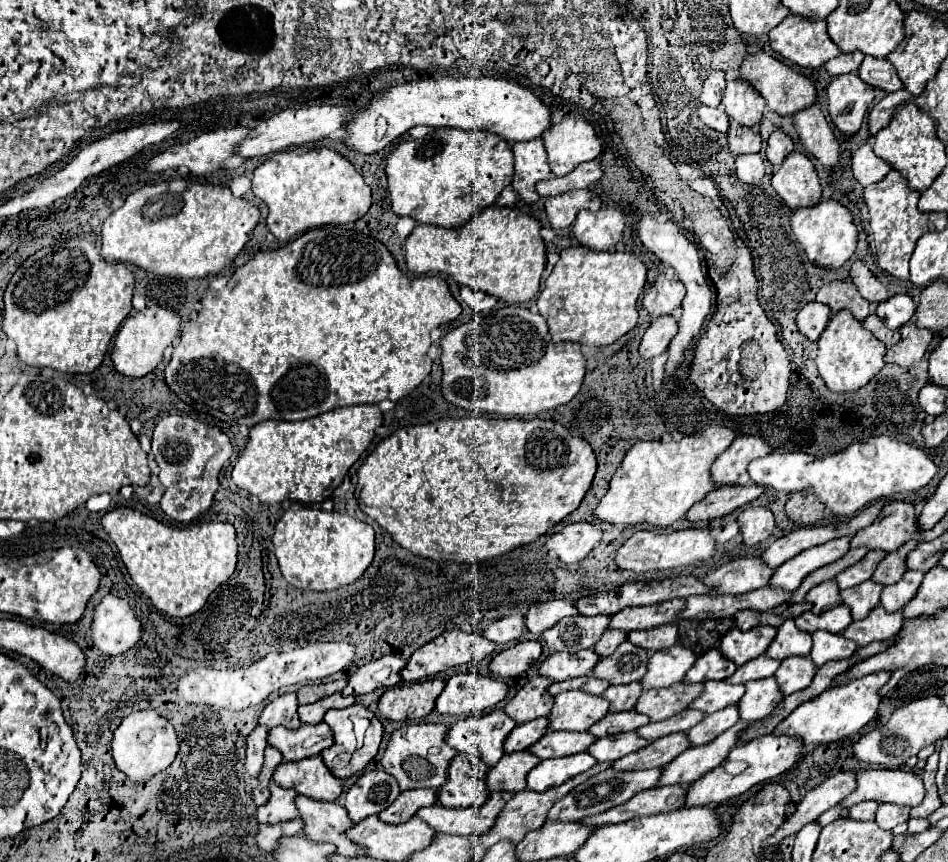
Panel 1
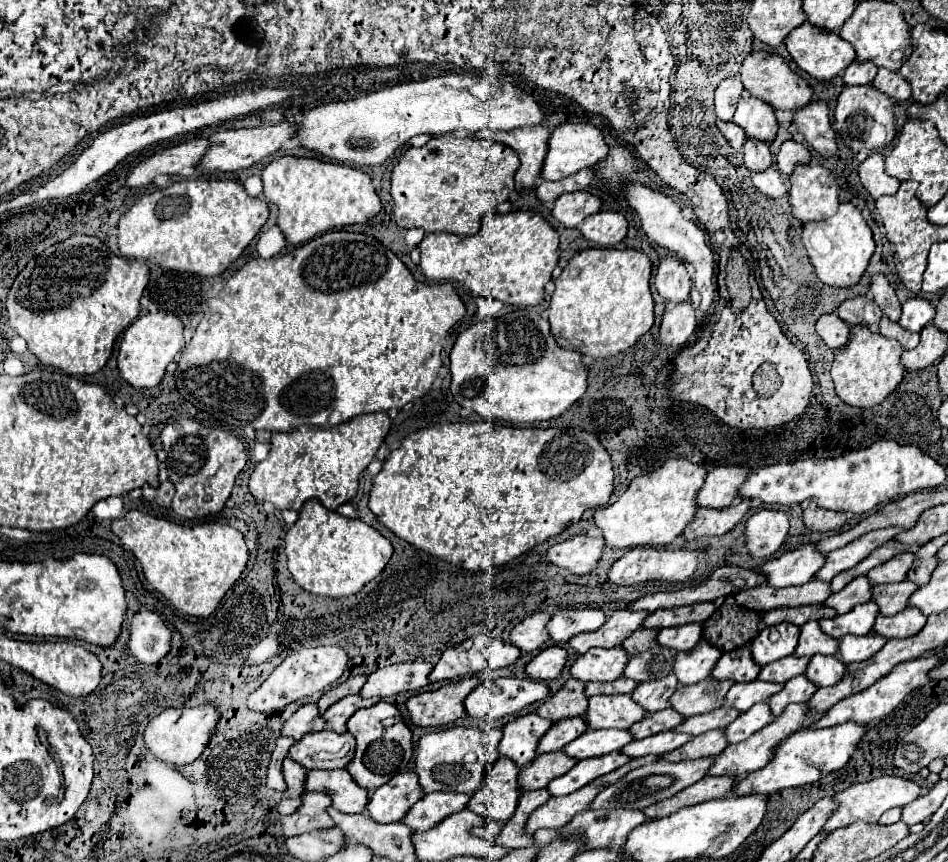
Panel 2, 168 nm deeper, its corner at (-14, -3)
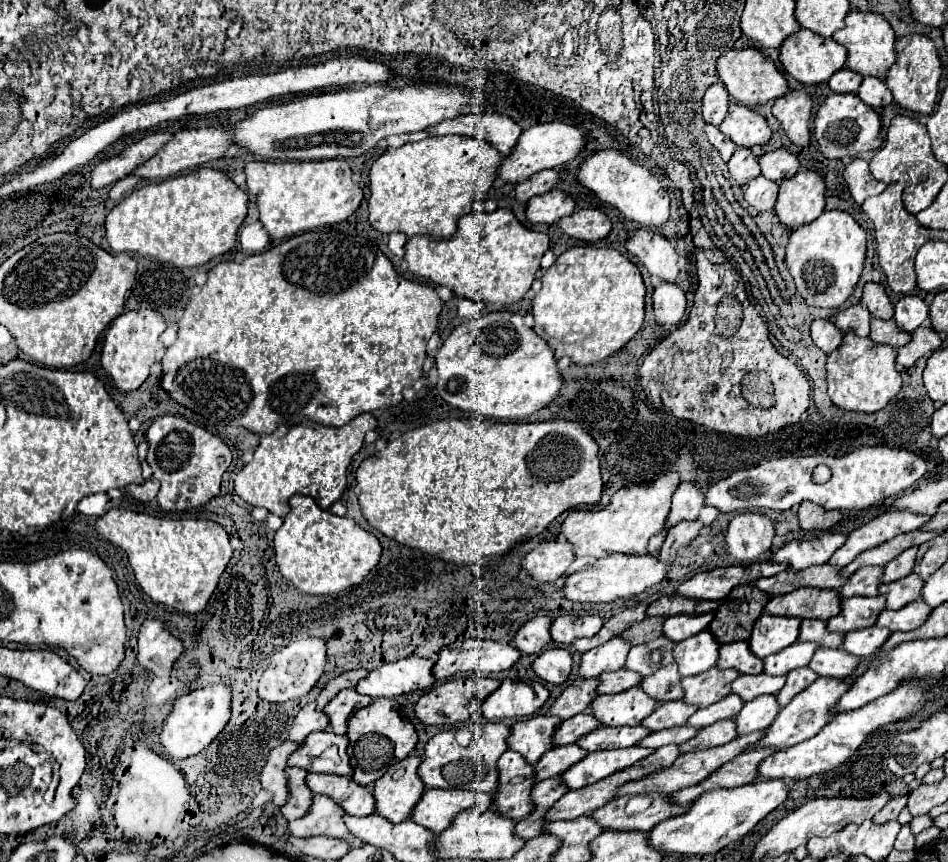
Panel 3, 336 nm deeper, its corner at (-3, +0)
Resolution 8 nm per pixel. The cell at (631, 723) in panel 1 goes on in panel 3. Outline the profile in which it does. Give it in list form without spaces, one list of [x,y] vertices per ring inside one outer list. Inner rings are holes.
[[[680,700],[664,702],[664,704],[658,704],[656,710],[648,718],[642,720],[642,726],[652,730],[652,732],[682,726],[694,714],[694,710],[696,710],[694,706],[688,706],[688,704],[680,702]]]

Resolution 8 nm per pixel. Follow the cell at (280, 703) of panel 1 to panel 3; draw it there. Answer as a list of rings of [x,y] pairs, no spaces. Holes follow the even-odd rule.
[[[306,704],[294,718],[288,740],[294,742],[302,742],[310,732],[318,732],[318,730],[326,730],[328,728],[328,716],[324,712],[318,712],[314,704]]]

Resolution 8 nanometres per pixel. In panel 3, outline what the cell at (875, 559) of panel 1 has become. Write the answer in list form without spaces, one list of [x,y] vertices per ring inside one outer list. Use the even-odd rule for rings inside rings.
[[[912,546],[908,550],[904,550],[898,558],[888,562],[884,566],[884,572],[882,572],[882,582],[894,582],[894,580],[900,580],[900,578],[908,576],[912,572],[912,568],[914,568],[916,552],[918,552],[918,548]]]

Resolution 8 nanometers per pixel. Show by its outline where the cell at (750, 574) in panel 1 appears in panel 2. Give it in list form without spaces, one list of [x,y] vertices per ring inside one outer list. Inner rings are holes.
[[[803,545],[787,555],[783,553],[777,559],[769,559],[761,571],[767,575],[771,587],[791,587],[805,585],[815,577],[815,573],[825,565],[827,553],[819,551],[815,545]]]

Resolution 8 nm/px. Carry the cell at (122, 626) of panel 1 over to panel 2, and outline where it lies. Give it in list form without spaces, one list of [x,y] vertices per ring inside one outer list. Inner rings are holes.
[[[139,611],[131,623],[129,649],[141,663],[159,663],[171,651],[171,631],[159,615]]]

